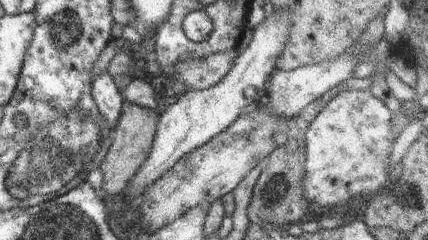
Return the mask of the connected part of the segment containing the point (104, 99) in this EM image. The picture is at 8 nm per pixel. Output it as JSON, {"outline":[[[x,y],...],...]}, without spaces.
{"outline":[[[109,73],[98,75],[91,83],[91,94],[96,102],[96,107],[98,107],[103,120],[106,121],[106,125],[114,132],[118,121],[120,121],[120,113],[122,113],[124,105],[120,90],[116,88]]]}

